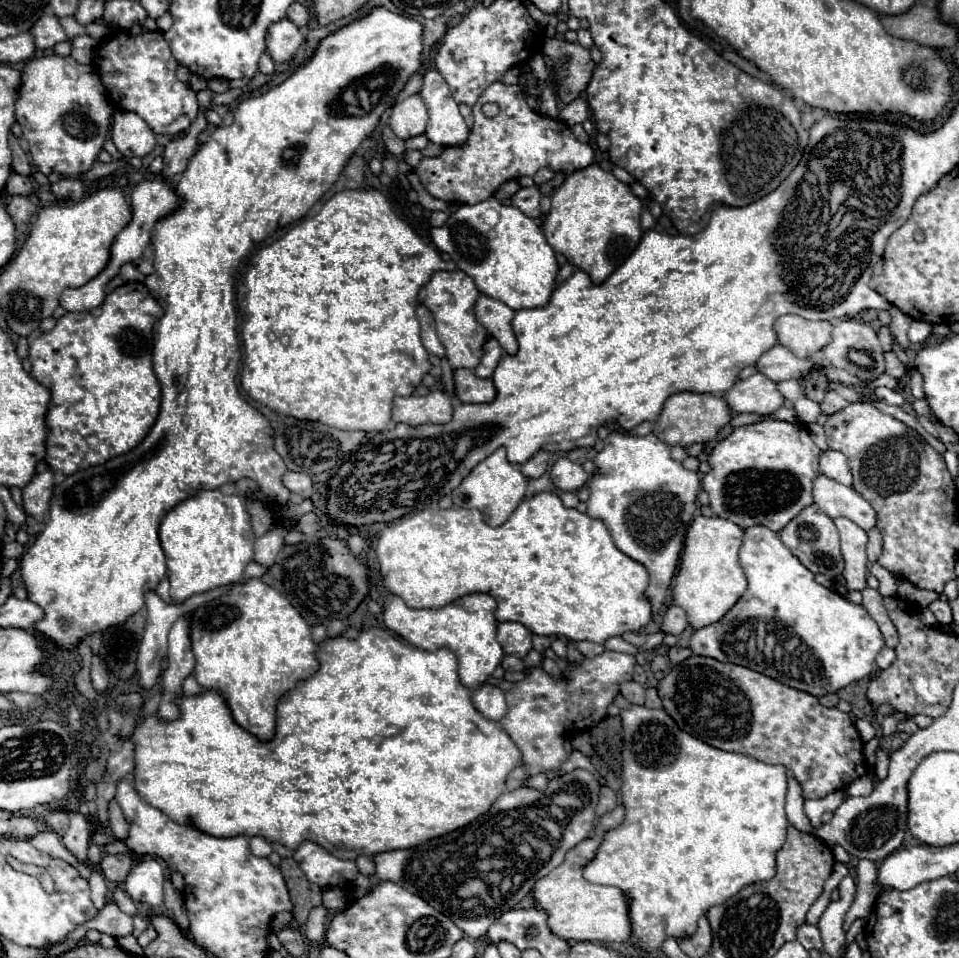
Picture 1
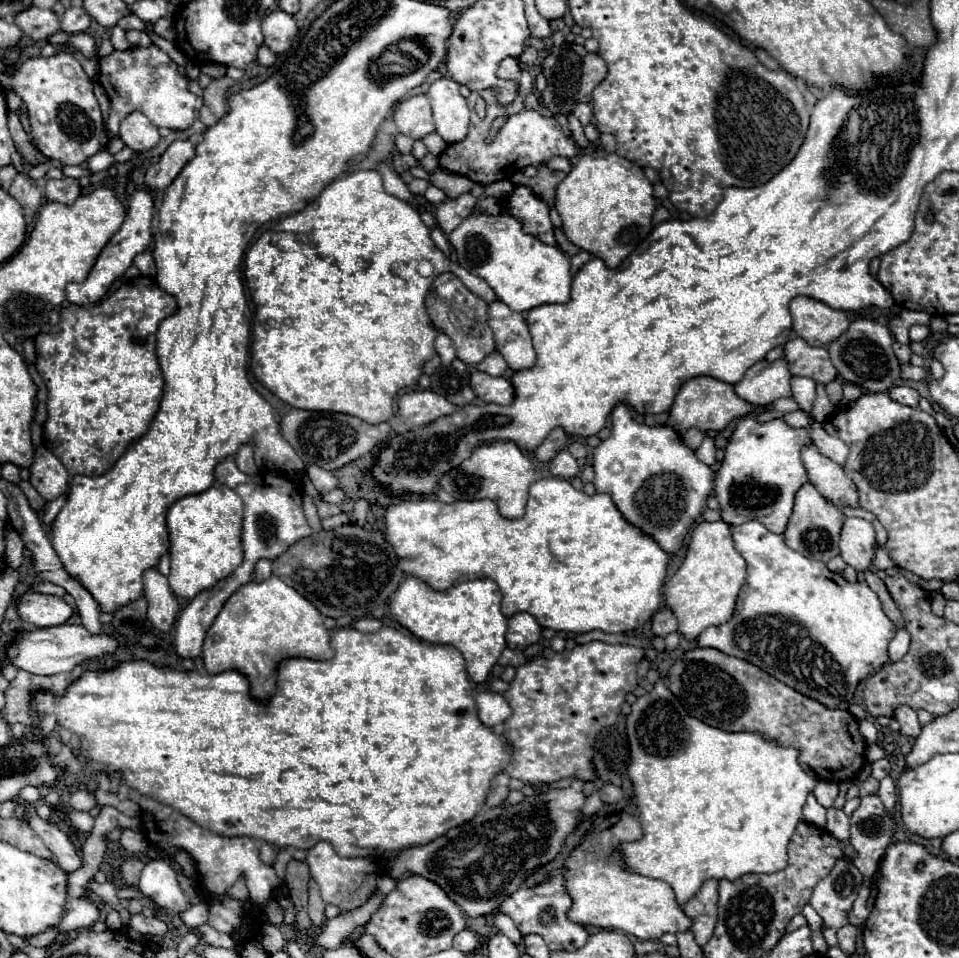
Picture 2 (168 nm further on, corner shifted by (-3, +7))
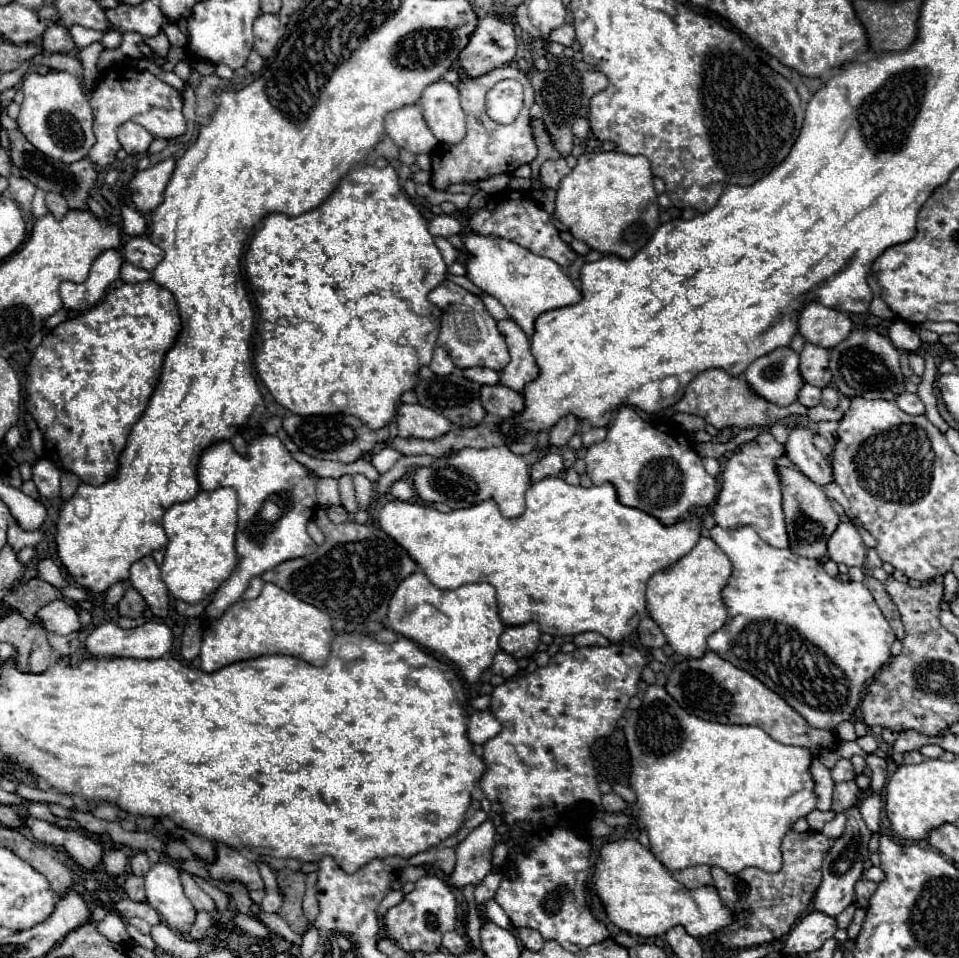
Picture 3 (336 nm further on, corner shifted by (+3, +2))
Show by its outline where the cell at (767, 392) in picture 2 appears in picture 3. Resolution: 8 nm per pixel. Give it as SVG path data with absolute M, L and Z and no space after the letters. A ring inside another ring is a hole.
M779 347L755 359L747 367L745 379L755 393L775 405L791 405L805 385L799 373L799 355L791 347Z

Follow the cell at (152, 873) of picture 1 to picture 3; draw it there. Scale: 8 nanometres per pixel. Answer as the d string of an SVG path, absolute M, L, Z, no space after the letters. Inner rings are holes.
M171 863L153 865L145 875L145 891L147 903L161 913L163 921L173 931L187 935L195 923L197 909L183 893L179 869Z

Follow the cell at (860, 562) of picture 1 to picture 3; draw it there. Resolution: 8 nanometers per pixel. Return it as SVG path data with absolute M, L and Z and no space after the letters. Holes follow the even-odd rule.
M841 523L827 543L827 555L835 563L845 563L849 567L861 567L867 557L867 547L859 531L851 523Z

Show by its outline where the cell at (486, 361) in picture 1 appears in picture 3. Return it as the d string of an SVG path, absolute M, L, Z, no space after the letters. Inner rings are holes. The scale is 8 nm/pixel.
M485 367L465 369L463 375L465 375L469 381L475 381L475 383L479 383L479 385L497 385L497 383L499 383L499 373L493 371L493 369L485 369Z

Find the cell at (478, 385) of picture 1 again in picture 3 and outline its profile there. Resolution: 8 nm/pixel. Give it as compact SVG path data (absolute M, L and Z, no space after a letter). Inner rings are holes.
M485 385L481 387L481 405L487 413L497 415L501 419L511 419L523 413L525 399L521 393L505 387L505 385Z

